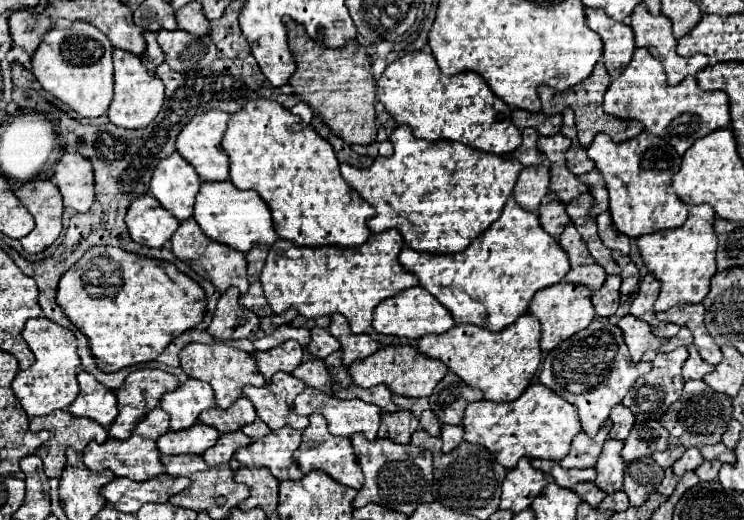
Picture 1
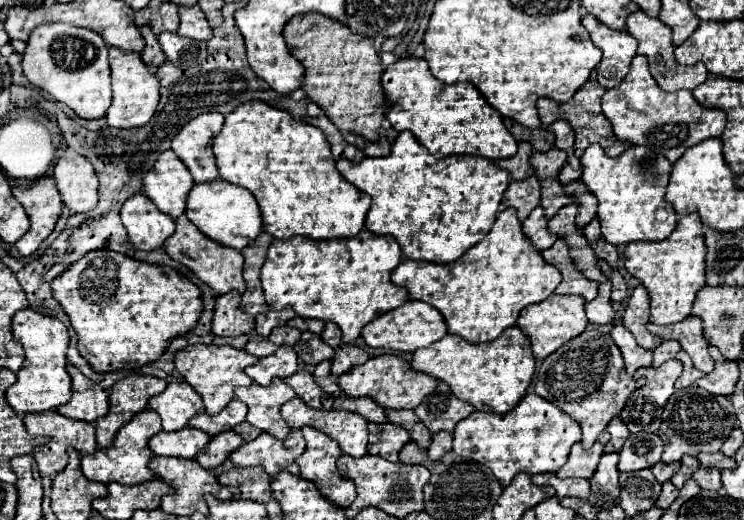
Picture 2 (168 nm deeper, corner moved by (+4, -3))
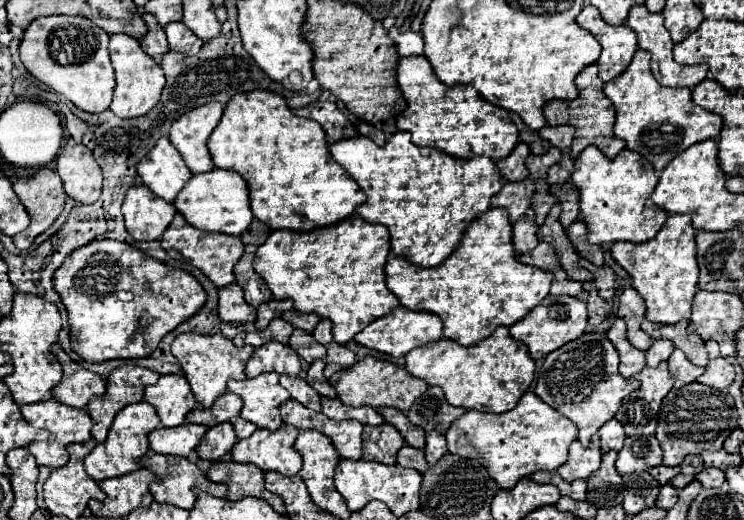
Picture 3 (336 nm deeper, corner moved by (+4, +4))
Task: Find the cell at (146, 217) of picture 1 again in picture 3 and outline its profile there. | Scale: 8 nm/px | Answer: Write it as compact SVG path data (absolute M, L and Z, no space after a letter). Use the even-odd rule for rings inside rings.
M130 187L122 205L128 233L136 241L156 241L176 215L176 207L156 197L148 187Z

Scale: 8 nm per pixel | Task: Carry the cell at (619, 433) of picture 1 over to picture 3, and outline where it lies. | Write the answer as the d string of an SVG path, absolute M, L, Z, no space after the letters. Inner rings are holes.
M612 419L612 421L604 423L598 433L600 433L600 439L602 439L602 451L604 453L606 451L612 451L612 449L614 451L620 451L622 449L626 435L624 435L624 427L620 425L618 419Z

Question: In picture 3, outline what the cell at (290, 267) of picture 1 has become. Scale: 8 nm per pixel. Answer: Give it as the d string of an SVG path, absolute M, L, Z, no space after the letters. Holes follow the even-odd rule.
M348 217L348 221L342 221L332 227L314 229L308 233L300 231L272 231L272 235L266 239L264 245L260 245L254 269L256 273L266 281L270 287L274 299L292 299L294 309L302 313L316 313L324 319L330 319L334 323L334 341L336 343L348 343L358 331L362 331L366 325L370 325L376 317L382 317L390 311L394 311L400 301L394 297L394 293L386 287L386 273L384 265L390 257L390 233L384 225L372 225L366 223L362 217Z

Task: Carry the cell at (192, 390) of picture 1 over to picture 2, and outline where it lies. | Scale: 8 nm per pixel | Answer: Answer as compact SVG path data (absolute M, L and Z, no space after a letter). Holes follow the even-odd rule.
M172 382L166 390L148 400L148 406L162 418L162 430L174 432L188 426L188 420L200 412L202 398L186 382Z

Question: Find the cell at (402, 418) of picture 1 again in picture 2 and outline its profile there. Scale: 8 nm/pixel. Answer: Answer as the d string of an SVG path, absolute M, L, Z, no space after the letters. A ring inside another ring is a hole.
M390 422L368 424L368 432L370 432L368 454L382 456L388 462L398 462L398 452L410 440L410 434L404 428Z

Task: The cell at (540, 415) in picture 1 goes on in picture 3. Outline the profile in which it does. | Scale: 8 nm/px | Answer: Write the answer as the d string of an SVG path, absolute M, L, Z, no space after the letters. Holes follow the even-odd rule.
M526 391L518 405L506 413L466 411L444 435L450 453L478 459L502 489L512 489L520 477L528 477L534 471L556 471L566 461L576 433L578 429L568 417L560 415L548 403L544 405L532 391Z

